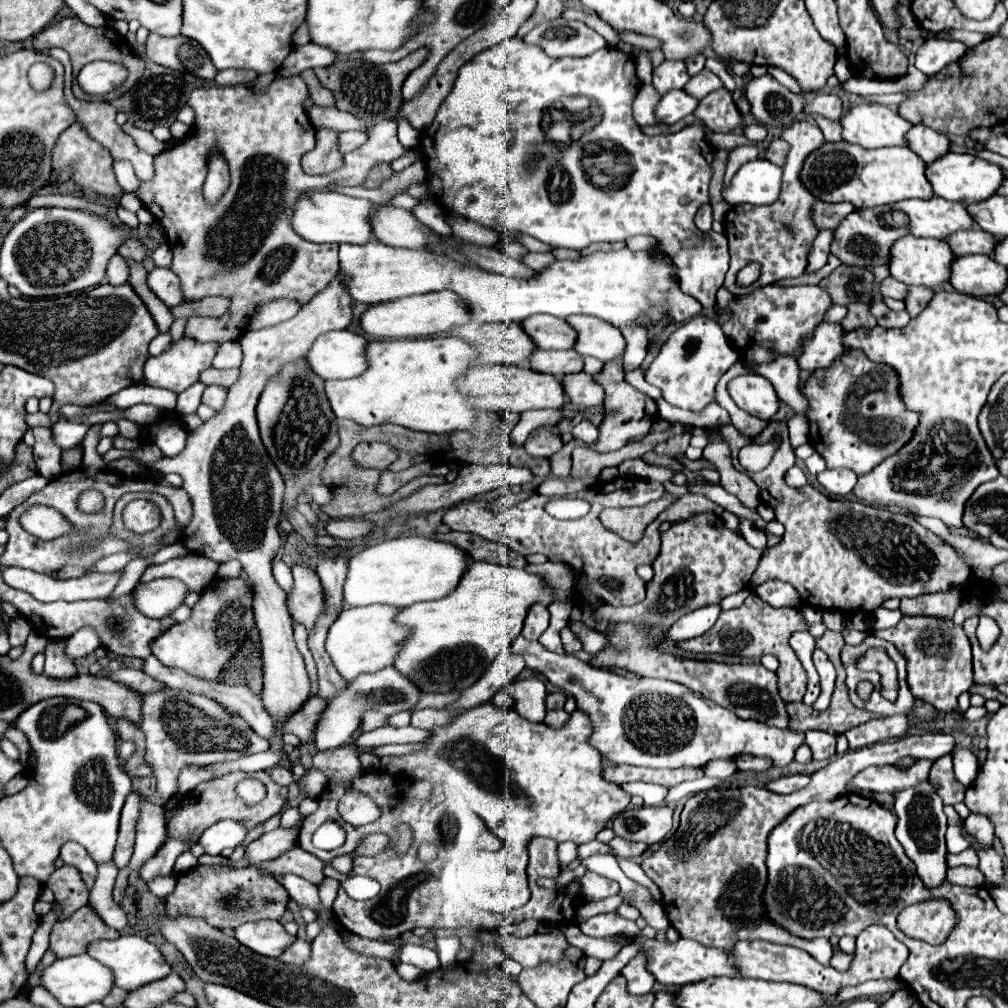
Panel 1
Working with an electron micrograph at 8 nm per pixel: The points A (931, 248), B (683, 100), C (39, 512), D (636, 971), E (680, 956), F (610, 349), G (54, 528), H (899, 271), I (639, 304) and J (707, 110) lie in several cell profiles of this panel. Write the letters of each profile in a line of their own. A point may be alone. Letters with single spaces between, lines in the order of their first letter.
A H
B
C G
D
E
F
I
J

